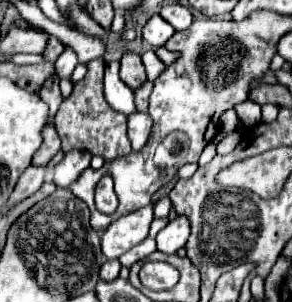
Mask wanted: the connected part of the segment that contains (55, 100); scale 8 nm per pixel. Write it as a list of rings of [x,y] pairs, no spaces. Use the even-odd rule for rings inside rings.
[[[50,76],[50,78],[44,82],[44,86],[42,86],[42,90],[40,90],[40,98],[48,104],[48,122],[46,122],[46,124],[50,124],[50,122],[54,120],[54,114],[56,114],[60,102],[62,102],[60,88],[58,88],[58,78],[56,78],[56,76]]]

